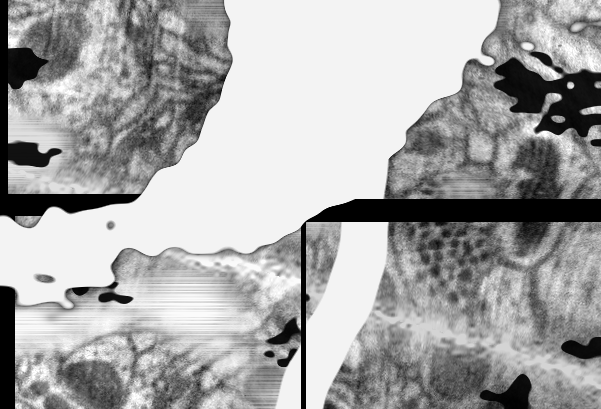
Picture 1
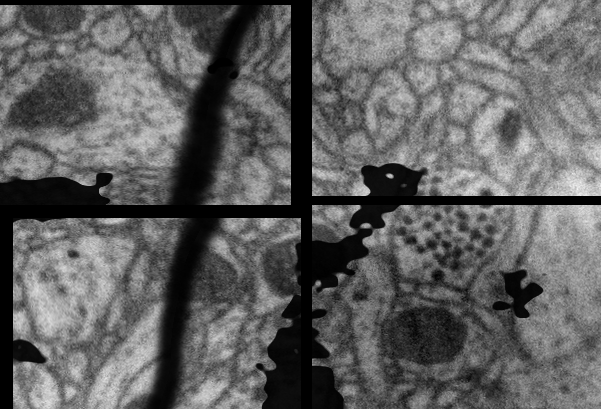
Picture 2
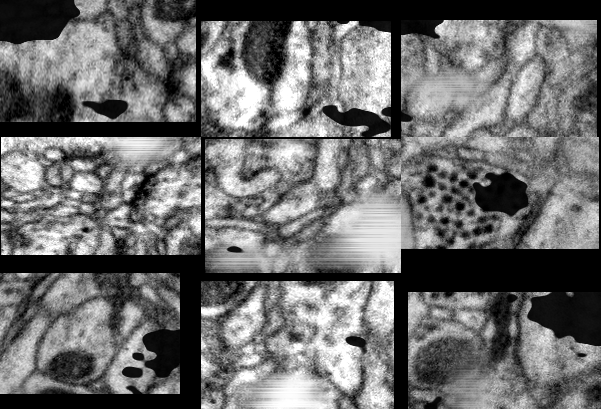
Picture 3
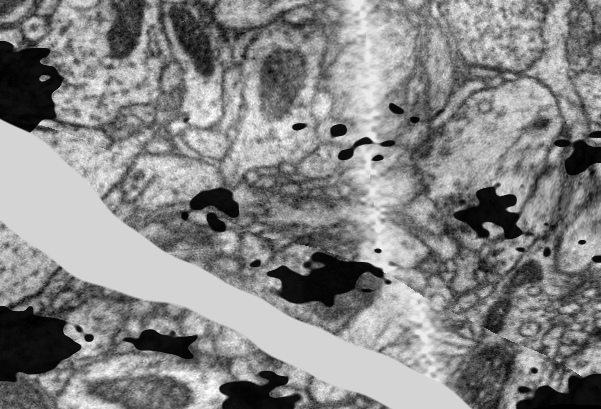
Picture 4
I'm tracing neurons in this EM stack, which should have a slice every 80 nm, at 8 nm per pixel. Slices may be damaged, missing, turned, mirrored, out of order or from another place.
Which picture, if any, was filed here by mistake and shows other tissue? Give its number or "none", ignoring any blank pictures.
4

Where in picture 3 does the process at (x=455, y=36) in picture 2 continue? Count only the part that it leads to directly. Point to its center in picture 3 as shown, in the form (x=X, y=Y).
(x=435, y=99)

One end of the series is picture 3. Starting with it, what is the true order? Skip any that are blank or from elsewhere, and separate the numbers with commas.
3, 2, 1

